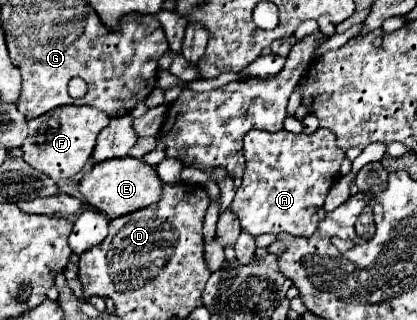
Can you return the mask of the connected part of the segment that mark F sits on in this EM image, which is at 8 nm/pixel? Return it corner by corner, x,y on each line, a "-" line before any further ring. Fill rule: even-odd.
63,105
61,109
51,109
41,117
29,121
29,137
23,143
23,159
37,171
49,175
53,181
73,177
91,157
95,147
95,137
109,123
109,117
93,107

